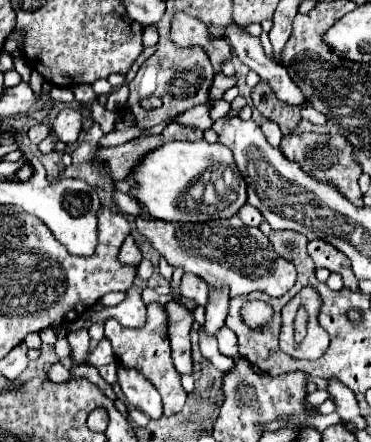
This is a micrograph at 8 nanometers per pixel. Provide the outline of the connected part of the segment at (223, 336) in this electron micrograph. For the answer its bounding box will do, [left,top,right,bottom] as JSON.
[216,327,238,357]

